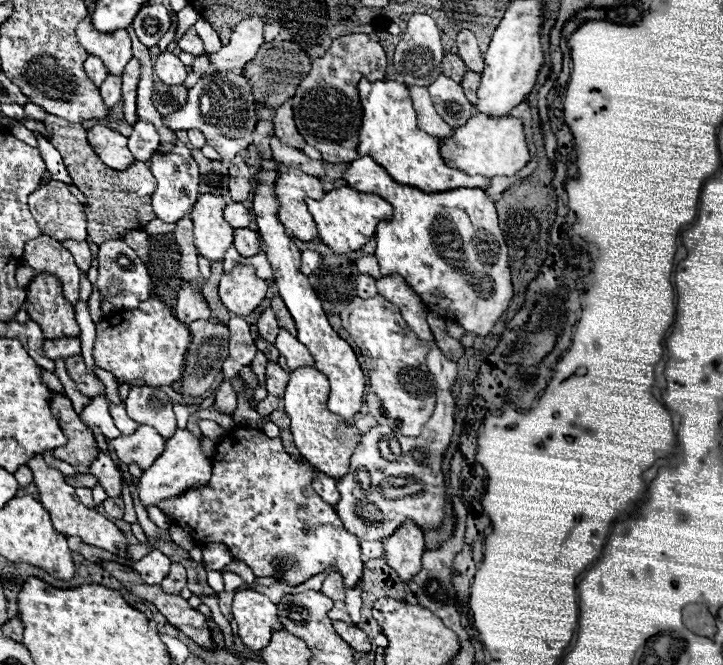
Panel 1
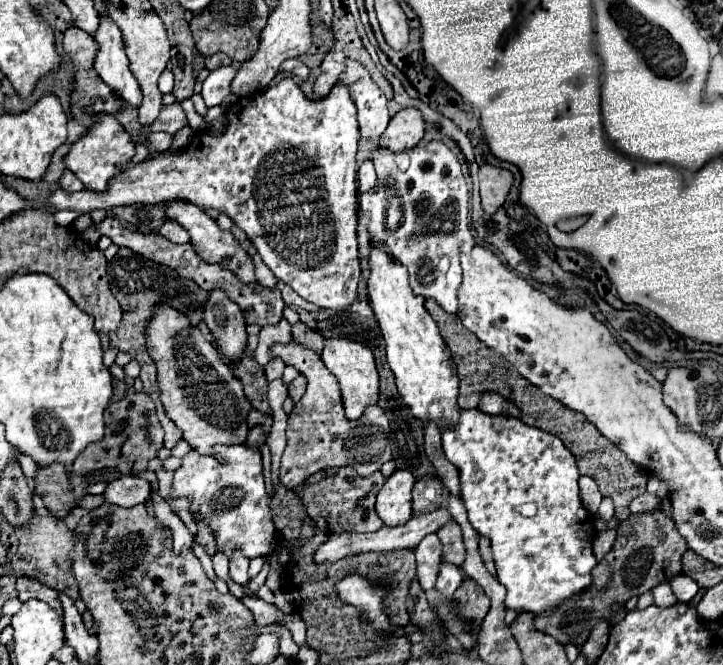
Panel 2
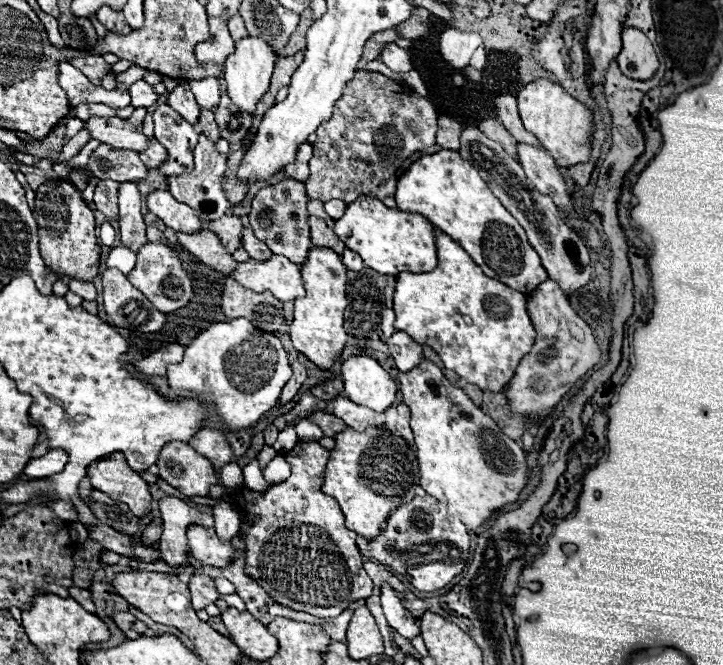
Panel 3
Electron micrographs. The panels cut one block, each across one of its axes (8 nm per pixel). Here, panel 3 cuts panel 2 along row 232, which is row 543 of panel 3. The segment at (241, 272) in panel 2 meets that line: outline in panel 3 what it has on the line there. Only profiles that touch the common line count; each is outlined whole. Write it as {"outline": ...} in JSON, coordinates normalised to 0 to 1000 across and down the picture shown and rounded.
{"outline":[[[266,788],[260,794],[260,818],[263,836],[277,842],[282,851],[313,854],[329,839],[329,827],[318,815],[307,815],[293,791]]]}

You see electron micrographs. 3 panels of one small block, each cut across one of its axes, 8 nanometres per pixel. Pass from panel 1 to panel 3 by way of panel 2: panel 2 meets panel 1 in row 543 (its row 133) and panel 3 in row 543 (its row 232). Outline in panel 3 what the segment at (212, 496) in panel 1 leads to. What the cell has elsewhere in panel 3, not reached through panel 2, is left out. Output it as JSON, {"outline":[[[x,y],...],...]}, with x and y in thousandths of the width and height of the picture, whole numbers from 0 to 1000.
{"outline":[[[412,665],[393,683],[404,701],[404,713],[396,725],[373,731],[365,743],[354,743],[340,734],[340,755],[329,752],[329,767],[351,785],[337,797],[340,815],[340,860],[357,872],[357,878],[390,911],[426,920],[440,929],[462,929],[473,923],[487,905],[512,899],[517,878],[501,854],[498,827],[492,821],[492,800],[476,791],[476,773],[459,746],[451,746],[445,734],[445,716],[456,692],[456,680],[440,665]]]}

